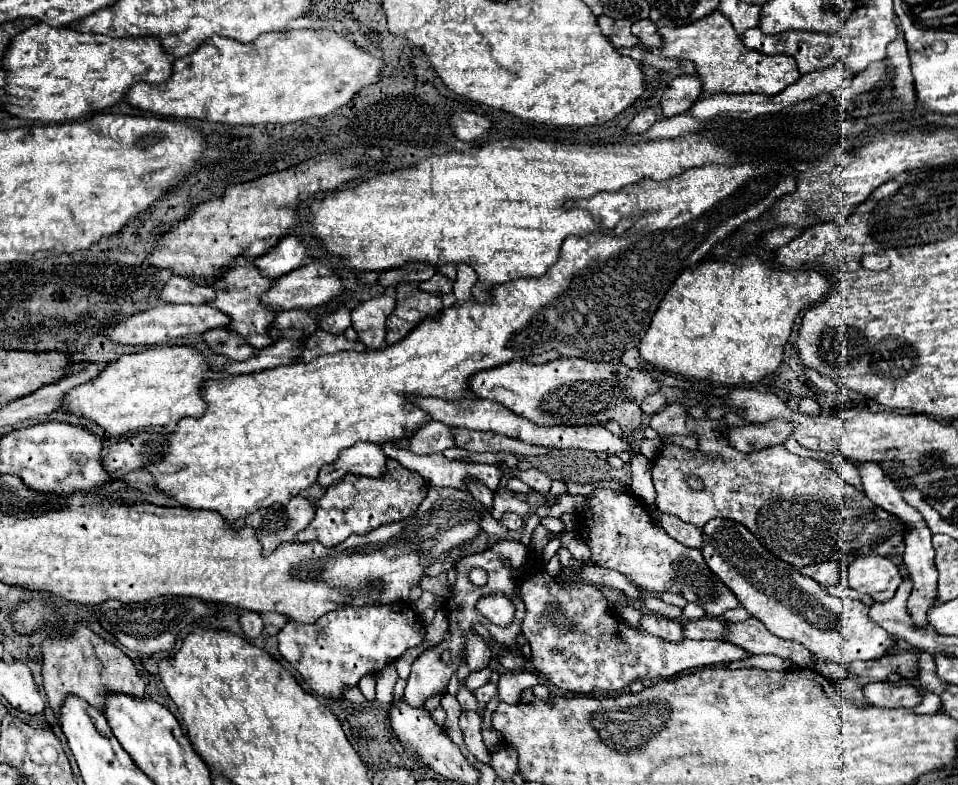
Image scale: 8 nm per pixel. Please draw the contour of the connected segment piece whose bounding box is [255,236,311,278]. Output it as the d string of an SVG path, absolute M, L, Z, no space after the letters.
M285 236L267 254L255 260L255 268L261 268L265 276L279 278L307 262L311 262L311 258L307 256L307 250L301 240L295 236Z

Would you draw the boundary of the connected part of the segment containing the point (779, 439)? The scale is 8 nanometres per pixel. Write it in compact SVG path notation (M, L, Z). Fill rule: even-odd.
M771 420L767 424L747 424L747 426L729 426L727 442L743 452L757 452L767 446L783 444L791 436L791 428L783 420Z

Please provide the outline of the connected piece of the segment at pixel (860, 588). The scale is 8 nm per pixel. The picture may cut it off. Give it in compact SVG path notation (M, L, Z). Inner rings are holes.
M857 556L847 566L847 582L853 590L875 598L879 592L897 590L897 566L887 556Z

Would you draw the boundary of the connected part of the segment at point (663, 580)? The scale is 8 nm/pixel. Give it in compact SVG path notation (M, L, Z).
M595 490L587 498L583 514L577 516L577 534L591 548L589 562L625 574L641 594L675 592L705 608L709 616L721 616L725 610L741 606L733 592L707 568L701 550L663 538L663 530L653 522L651 512L633 494Z

